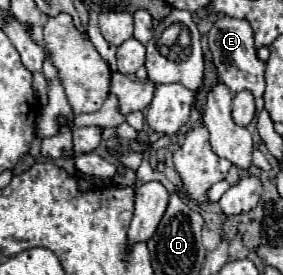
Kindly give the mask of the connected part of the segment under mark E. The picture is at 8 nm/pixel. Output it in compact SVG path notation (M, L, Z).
M223 16L223 18L213 22L213 26L207 34L207 40L209 40L211 54L213 54L213 64L219 72L219 80L223 80L233 92L249 90L255 98L263 96L265 64L257 58L257 52L255 52L255 46L253 46L253 30L251 30L249 22Z

